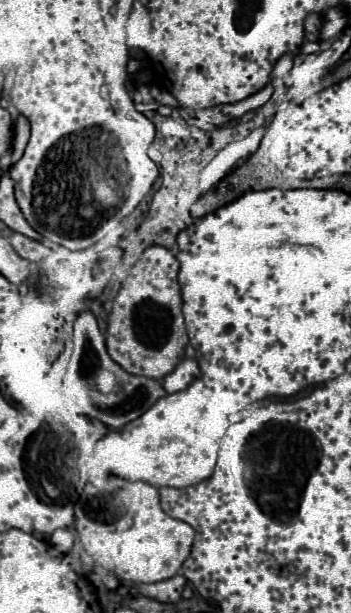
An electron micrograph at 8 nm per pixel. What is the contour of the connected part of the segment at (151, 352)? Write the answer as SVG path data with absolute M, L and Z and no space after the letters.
M158 245L148 247L114 297L106 329L106 347L108 355L130 375L162 379L184 357L188 337L184 335L178 267L180 263L172 251Z

